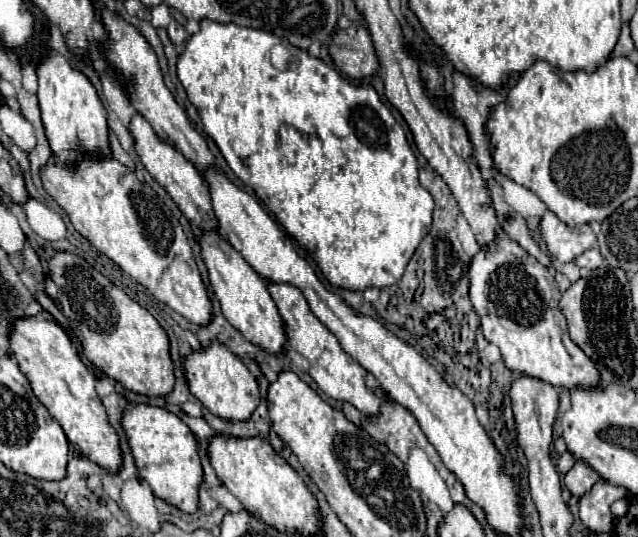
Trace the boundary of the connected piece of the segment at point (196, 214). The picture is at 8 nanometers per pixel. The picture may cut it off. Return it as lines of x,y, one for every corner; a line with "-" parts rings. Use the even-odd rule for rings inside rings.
140,113
132,115
130,133
136,141
136,151
144,163
144,167
168,191
168,195
178,205
178,209
186,215
186,219
192,223
192,227
194,229
198,227
204,233
208,233
210,229
218,229
218,217
214,217
214,209
210,209
210,193
206,193
206,181
202,181
202,175
192,167
192,163
186,161
180,151
176,151
174,147
160,141
158,135
154,133
154,129
150,127
150,123

